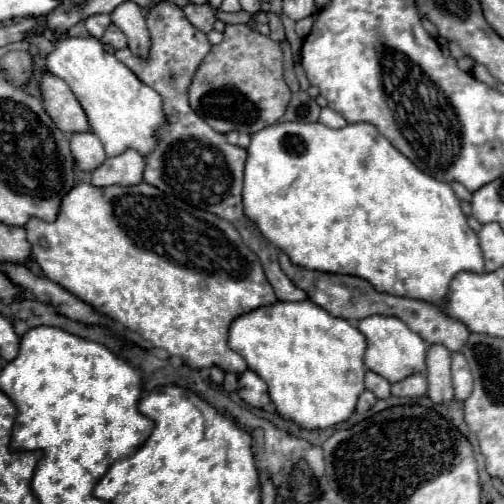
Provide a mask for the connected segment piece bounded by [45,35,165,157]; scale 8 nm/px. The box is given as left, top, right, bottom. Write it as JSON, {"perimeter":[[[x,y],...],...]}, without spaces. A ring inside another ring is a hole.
{"perimeter":[[[63,37],[61,41],[53,41],[53,51],[47,53],[45,57],[45,63],[47,63],[47,69],[49,73],[53,73],[55,77],[63,79],[73,95],[77,97],[77,101],[81,103],[85,115],[87,115],[87,121],[89,121],[89,127],[91,127],[91,133],[95,133],[103,147],[105,147],[105,153],[109,157],[113,155],[119,155],[123,153],[125,149],[137,149],[141,155],[147,155],[155,149],[155,137],[153,133],[165,123],[165,117],[163,117],[163,109],[161,109],[161,97],[147,85],[143,85],[135,73],[131,73],[131,69],[127,69],[115,55],[109,55],[101,41],[95,39],[95,37]]]}

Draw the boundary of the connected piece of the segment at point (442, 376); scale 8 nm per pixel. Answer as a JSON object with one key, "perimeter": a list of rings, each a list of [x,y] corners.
{"perimeter":[[[429,345],[427,359],[425,359],[425,377],[429,391],[427,395],[431,401],[449,403],[453,401],[453,387],[451,387],[451,351],[445,345]]]}

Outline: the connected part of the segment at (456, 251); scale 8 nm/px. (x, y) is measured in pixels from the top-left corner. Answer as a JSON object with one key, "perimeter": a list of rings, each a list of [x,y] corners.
{"perimeter":[[[281,121],[275,125],[269,125],[267,129],[261,129],[259,133],[251,135],[251,143],[247,147],[247,161],[245,161],[245,183],[243,183],[243,207],[245,213],[263,237],[271,241],[275,247],[279,247],[283,253],[289,255],[293,265],[301,265],[305,269],[315,269],[323,273],[347,273],[367,279],[377,291],[385,291],[399,297],[411,297],[429,301],[435,305],[441,305],[445,299],[445,293],[449,289],[449,281],[461,273],[461,271],[473,271],[483,273],[483,253],[479,249],[479,239],[475,231],[467,225],[467,217],[463,215],[459,207],[459,199],[455,197],[453,189],[445,181],[435,181],[435,177],[427,177],[427,173],[419,171],[403,153],[399,153],[377,129],[375,125],[367,123],[351,123],[341,129],[329,129],[323,123],[303,123],[303,121]]]}

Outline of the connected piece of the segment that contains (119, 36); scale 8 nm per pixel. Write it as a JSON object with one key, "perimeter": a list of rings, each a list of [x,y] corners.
{"perimeter":[[[109,25],[109,27],[105,29],[101,41],[113,45],[115,49],[123,49],[123,47],[125,47],[125,35],[123,35],[123,31],[119,31],[115,25]]]}

